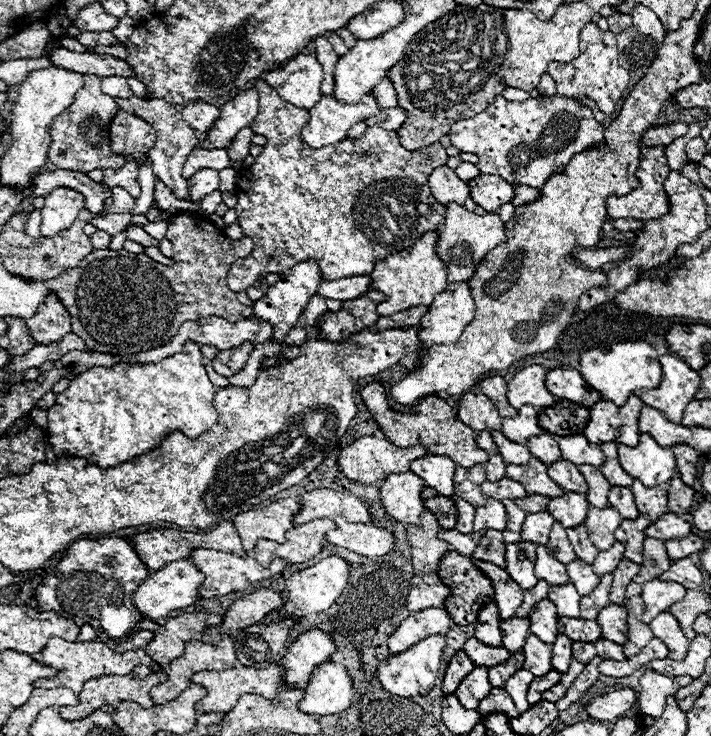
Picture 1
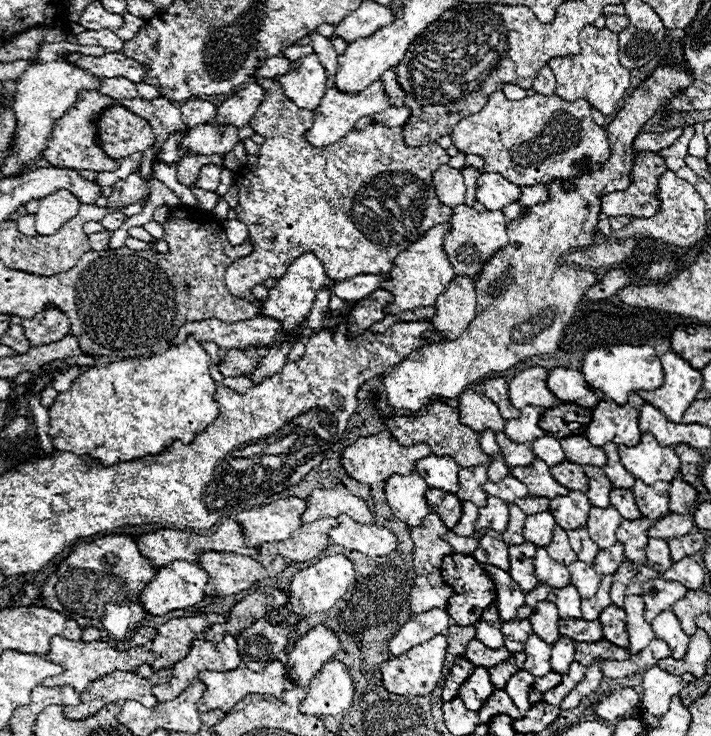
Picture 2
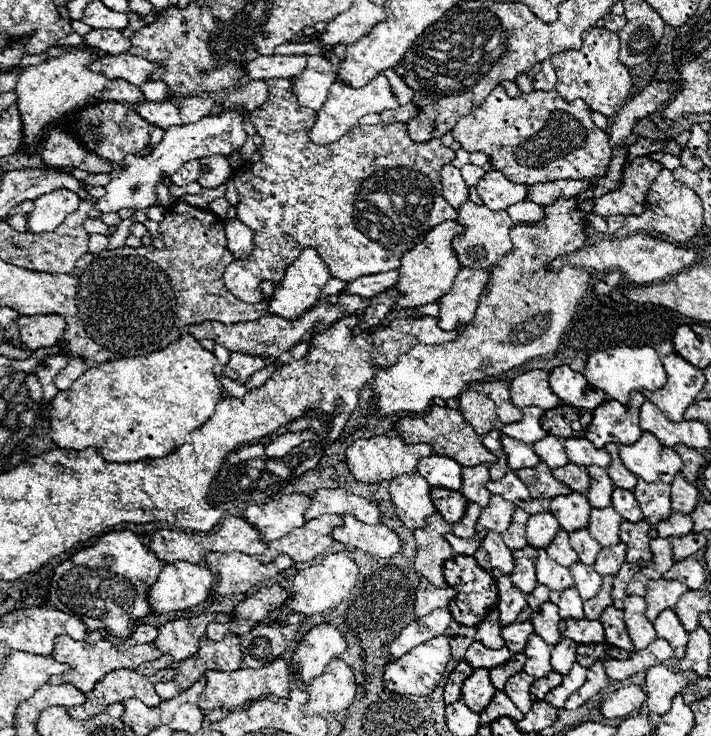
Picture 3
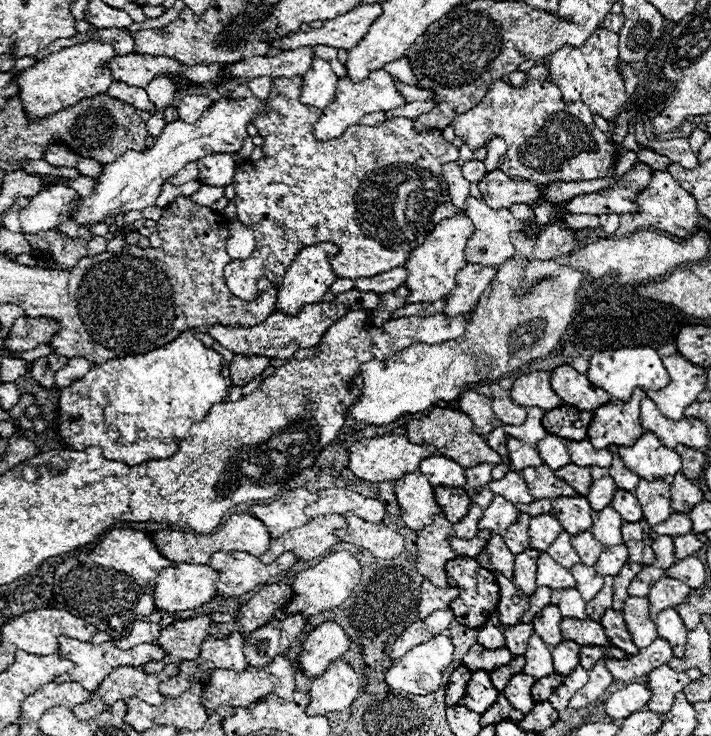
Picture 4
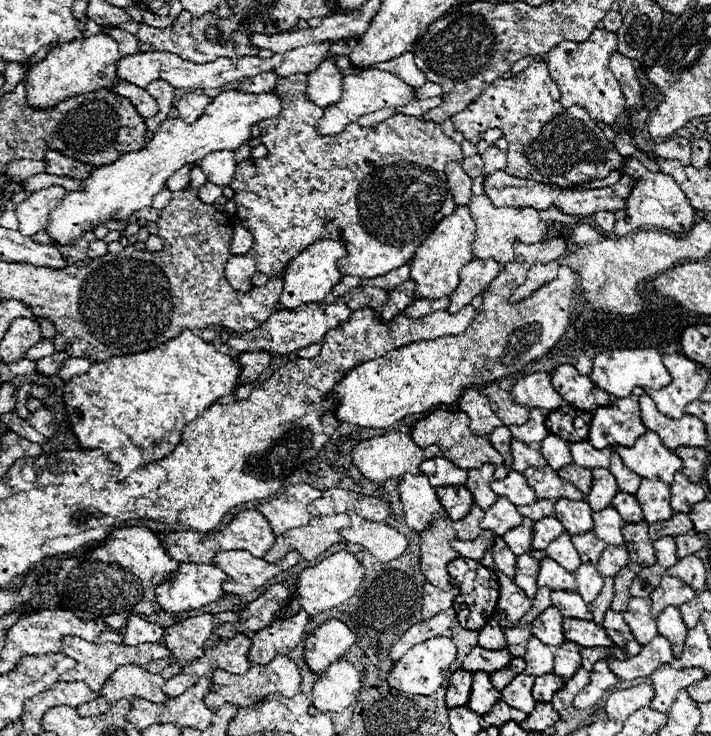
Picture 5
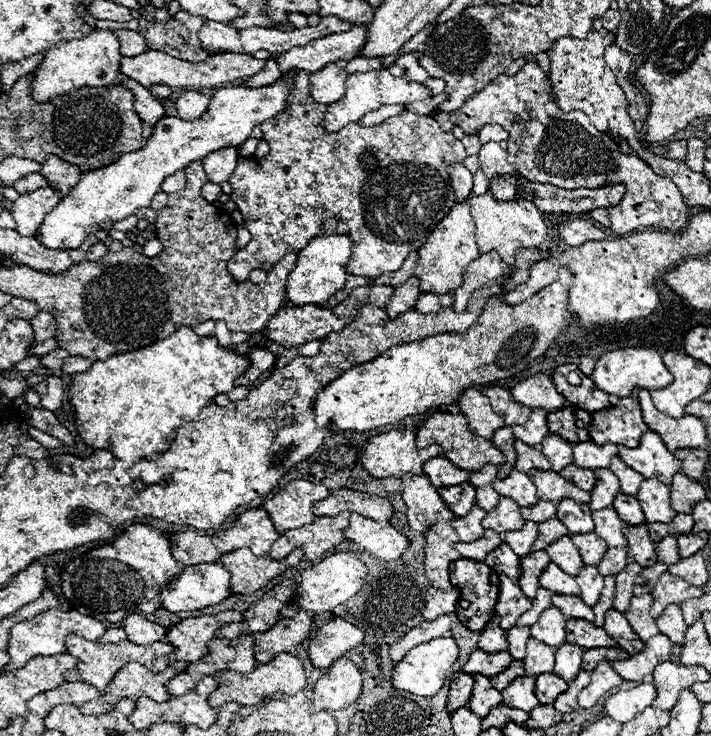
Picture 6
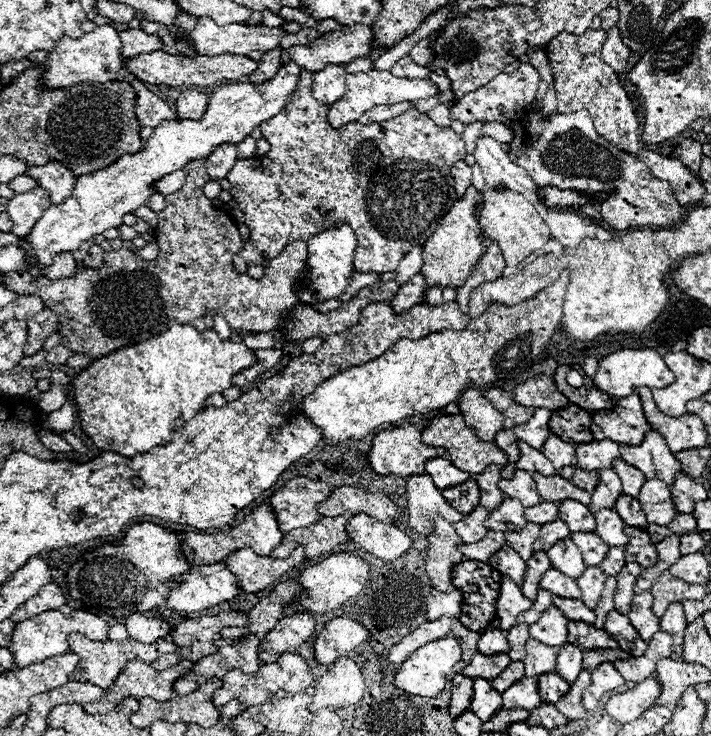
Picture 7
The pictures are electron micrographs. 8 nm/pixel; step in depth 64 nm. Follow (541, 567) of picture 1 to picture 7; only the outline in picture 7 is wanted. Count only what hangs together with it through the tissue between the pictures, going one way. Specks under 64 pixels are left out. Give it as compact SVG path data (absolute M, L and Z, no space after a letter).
M550 568L542 574L540 588L550 590L554 596L574 596L580 598L580 588L576 586L576 580L570 576L564 576L560 570Z

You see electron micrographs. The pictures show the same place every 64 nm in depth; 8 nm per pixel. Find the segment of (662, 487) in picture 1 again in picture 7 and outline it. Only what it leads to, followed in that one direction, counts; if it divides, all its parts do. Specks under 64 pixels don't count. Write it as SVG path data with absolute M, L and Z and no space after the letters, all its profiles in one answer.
M654 478L646 480L646 484L642 484L642 488L640 488L638 502L650 524L666 526L676 516L672 492L670 492L668 484L662 484L662 480L654 480Z

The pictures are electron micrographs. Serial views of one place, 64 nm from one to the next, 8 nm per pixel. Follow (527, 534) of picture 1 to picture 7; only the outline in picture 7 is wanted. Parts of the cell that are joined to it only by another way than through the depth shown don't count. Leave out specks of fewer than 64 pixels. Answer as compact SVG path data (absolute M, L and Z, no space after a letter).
M554 520L554 522L546 522L540 528L540 536L534 542L534 550L548 550L550 544L554 544L554 540L562 540L570 536L568 526L562 520Z

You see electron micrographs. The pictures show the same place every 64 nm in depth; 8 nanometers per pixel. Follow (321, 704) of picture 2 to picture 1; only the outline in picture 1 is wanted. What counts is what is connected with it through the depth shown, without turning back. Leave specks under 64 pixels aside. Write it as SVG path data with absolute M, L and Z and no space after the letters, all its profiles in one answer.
M324 662L312 670L304 690L304 700L300 702L300 710L316 716L344 712L350 708L352 694L354 688L346 668L336 662Z

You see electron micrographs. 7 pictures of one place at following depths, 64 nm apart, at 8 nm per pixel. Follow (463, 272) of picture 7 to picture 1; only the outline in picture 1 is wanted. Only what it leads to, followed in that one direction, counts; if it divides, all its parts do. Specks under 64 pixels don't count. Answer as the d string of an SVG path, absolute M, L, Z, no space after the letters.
M428 232L422 238L418 238L408 250L388 254L384 260L374 264L374 270L370 272L370 280L372 280L370 288L386 296L386 300L380 302L376 308L378 316L392 316L394 312L402 312L418 304L430 306L436 294L446 290L448 272L442 260L438 260L438 256L434 254L434 244L436 244L436 232Z

